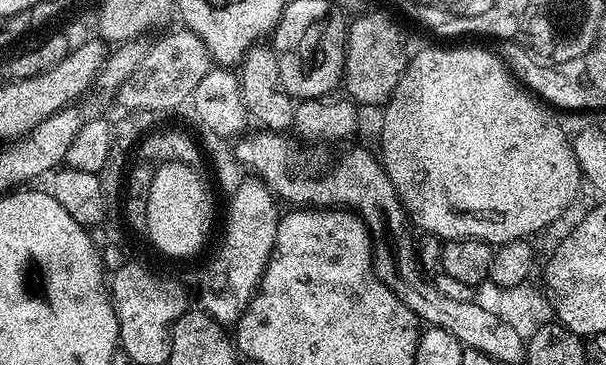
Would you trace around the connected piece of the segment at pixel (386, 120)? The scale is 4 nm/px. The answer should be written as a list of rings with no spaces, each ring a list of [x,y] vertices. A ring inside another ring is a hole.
[[[425,48],[408,57],[405,72],[399,78],[399,86],[384,105],[381,116],[381,152],[379,159],[386,174],[395,186],[401,205],[414,225],[421,227],[422,233],[446,240],[483,240],[486,244],[500,246],[512,240],[523,240],[537,235],[543,226],[555,222],[555,218],[566,215],[573,199],[581,192],[583,177],[581,167],[573,153],[570,137],[557,125],[548,107],[542,106],[514,77],[503,63],[500,55],[488,52],[485,48]]]

